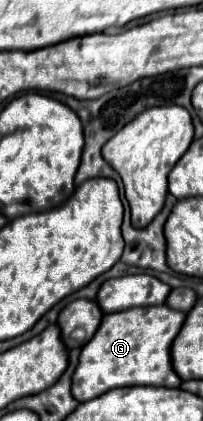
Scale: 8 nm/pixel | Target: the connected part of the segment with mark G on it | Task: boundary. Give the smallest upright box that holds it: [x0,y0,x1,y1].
[73,306,185,402]

